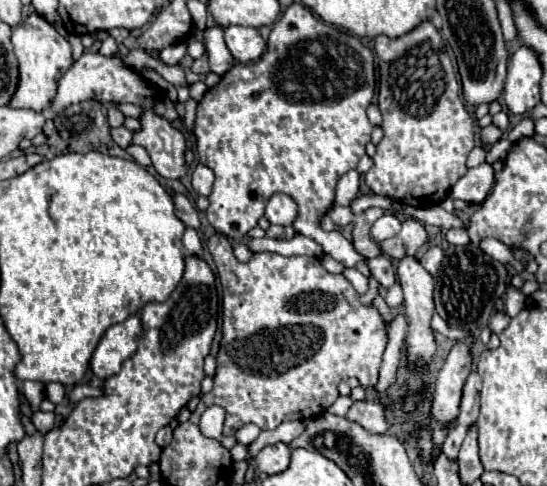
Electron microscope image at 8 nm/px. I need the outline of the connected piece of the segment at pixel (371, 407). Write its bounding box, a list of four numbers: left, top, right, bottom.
[346,398,390,432]

